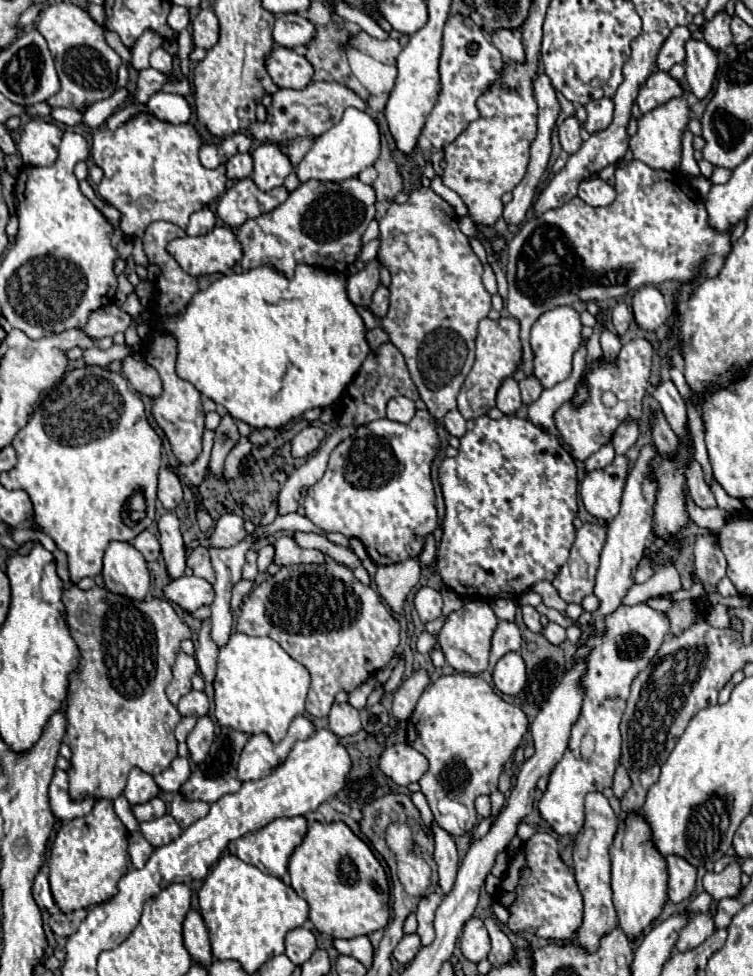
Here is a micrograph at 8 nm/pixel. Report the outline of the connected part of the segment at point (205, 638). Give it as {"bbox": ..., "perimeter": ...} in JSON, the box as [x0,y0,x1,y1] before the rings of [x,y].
{"bbox":[195,618,217,684],"perimeter":[[[205,618],[199,630],[199,646],[195,650],[195,660],[201,670],[201,676],[205,678],[207,684],[213,682],[215,678],[215,664],[217,664],[217,644],[211,640],[211,620]]]}

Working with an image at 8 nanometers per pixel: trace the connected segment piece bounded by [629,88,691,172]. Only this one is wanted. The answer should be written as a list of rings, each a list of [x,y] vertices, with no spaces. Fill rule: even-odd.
[[[683,90],[683,96],[679,98],[671,98],[667,104],[647,112],[641,120],[639,120],[639,130],[637,134],[631,138],[629,148],[635,154],[635,160],[645,162],[647,166],[655,168],[655,170],[677,170],[681,164],[681,138],[683,132],[687,130],[687,122],[689,122],[689,90]]]

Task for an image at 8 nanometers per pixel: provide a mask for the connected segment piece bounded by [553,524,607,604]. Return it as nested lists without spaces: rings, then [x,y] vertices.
[[[583,524],[577,530],[577,538],[571,548],[571,556],[553,580],[557,594],[569,602],[581,602],[593,592],[595,572],[599,568],[599,554],[607,538],[605,526]]]

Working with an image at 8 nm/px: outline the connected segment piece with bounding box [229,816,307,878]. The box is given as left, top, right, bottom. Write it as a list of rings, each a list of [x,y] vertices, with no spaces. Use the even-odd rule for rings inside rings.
[[[293,816],[293,818],[279,818],[279,820],[271,820],[271,824],[265,824],[263,828],[233,840],[229,844],[229,852],[235,854],[237,858],[241,858],[247,864],[257,866],[261,872],[283,878],[283,874],[287,874],[287,862],[289,856],[293,854],[293,850],[301,844],[303,836],[307,834],[307,820],[303,816]]]

